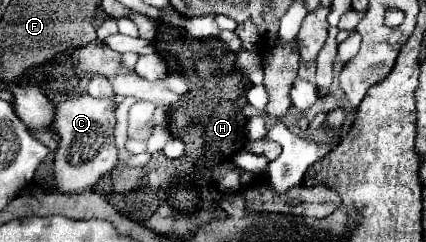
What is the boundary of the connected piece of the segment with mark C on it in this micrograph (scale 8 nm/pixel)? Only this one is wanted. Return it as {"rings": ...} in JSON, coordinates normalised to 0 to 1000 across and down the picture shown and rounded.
{"rings":[[[211,393],[141,409],[131,426],[131,483],[122,541],[141,566],[141,607],[127,657],[127,731],[136,781],[150,798],[192,798],[202,773],[225,764],[244,715],[254,715],[272,674],[268,599],[268,459],[258,450],[268,409],[225,409]]]}

